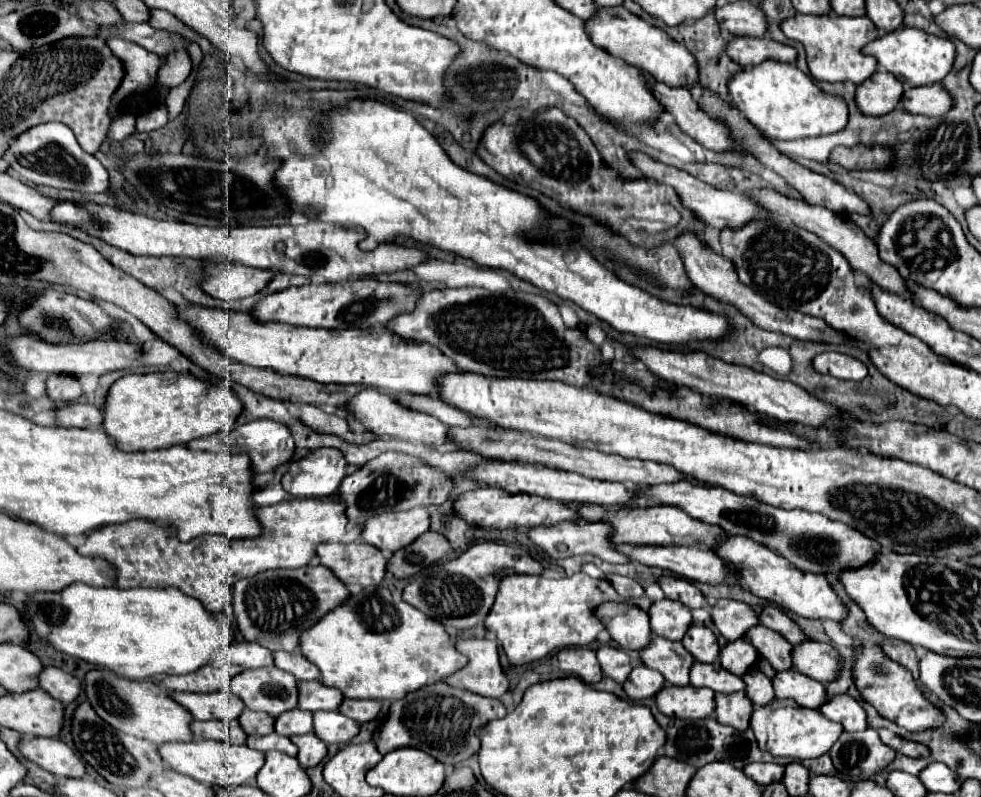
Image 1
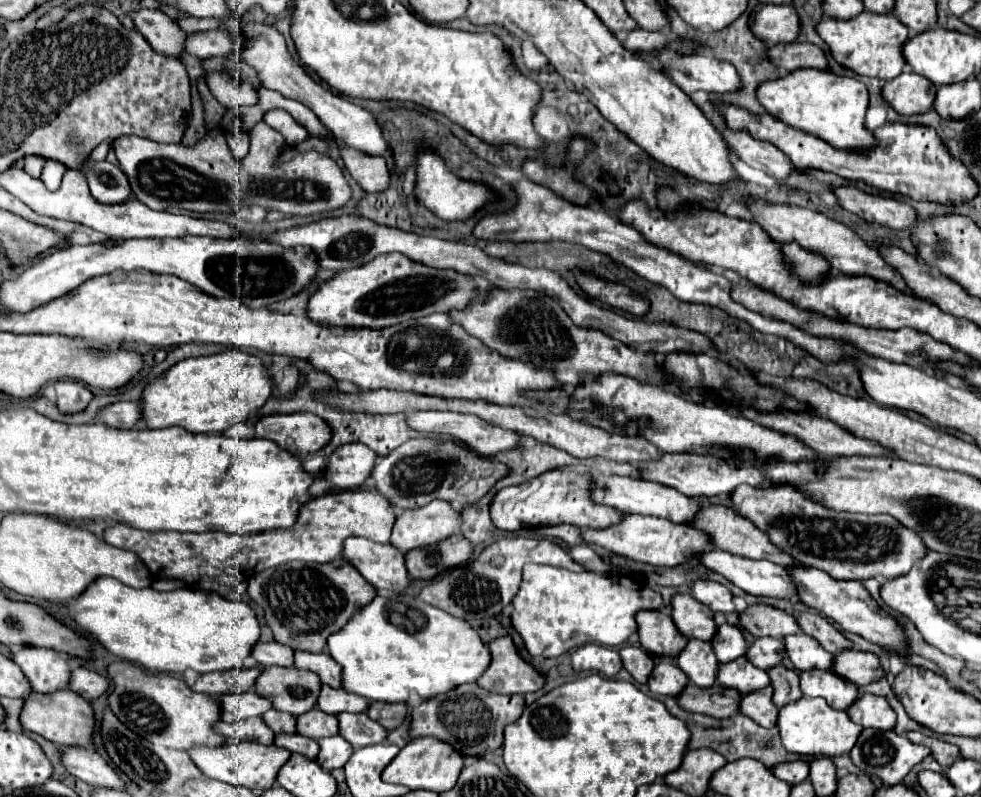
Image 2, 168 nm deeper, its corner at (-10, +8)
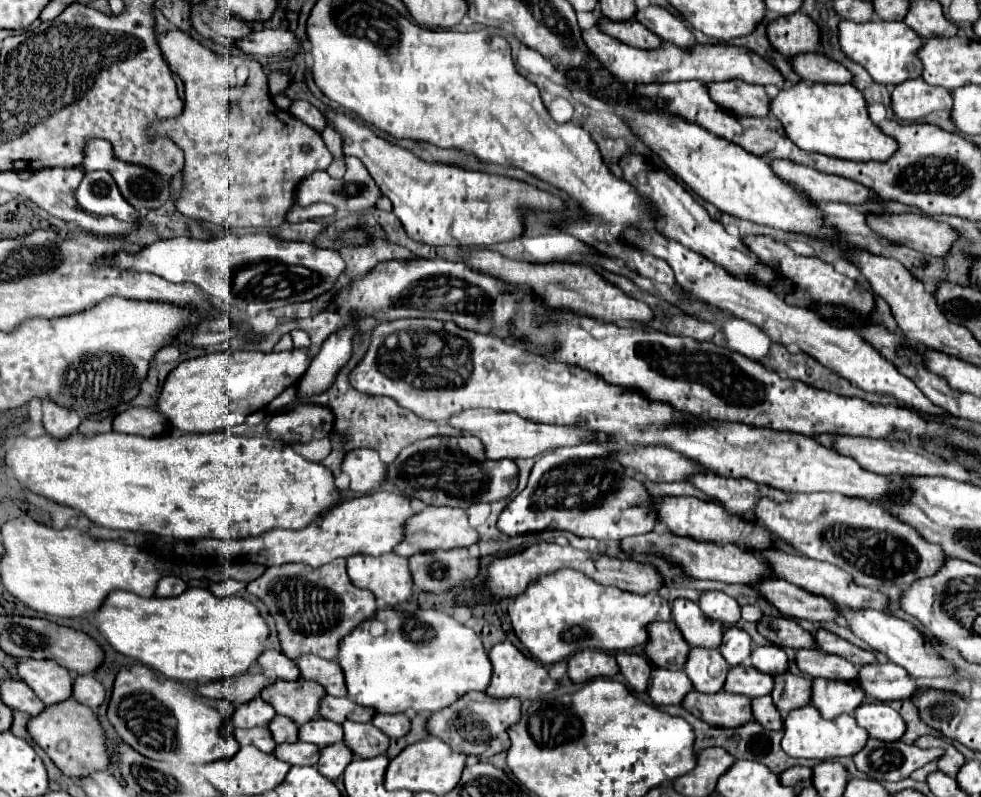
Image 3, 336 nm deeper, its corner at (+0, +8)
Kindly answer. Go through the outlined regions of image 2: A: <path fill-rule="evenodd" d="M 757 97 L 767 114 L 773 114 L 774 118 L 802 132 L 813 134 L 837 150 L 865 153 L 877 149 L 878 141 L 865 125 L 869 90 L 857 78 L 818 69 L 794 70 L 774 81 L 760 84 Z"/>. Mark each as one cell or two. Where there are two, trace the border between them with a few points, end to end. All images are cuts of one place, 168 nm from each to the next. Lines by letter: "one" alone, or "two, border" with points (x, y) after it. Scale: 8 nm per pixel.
A: one

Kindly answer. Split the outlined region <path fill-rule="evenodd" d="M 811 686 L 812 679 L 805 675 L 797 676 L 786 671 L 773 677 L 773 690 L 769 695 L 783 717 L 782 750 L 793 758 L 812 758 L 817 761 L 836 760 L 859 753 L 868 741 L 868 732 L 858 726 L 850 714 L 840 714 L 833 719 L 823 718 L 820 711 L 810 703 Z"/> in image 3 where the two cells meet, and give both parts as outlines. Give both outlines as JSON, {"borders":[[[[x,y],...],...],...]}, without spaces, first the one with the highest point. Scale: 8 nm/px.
{"borders":[[[[786,671],[773,677],[773,690],[769,695],[780,715],[785,717],[791,710],[810,703],[811,686],[810,677]]],[[[811,703],[791,710],[783,717],[783,736],[781,747],[785,754],[793,758],[814,759],[819,761],[836,760],[844,756],[854,756],[863,749],[869,735],[864,728],[858,726],[853,715],[840,714],[833,719],[823,718],[820,711]]]]}

